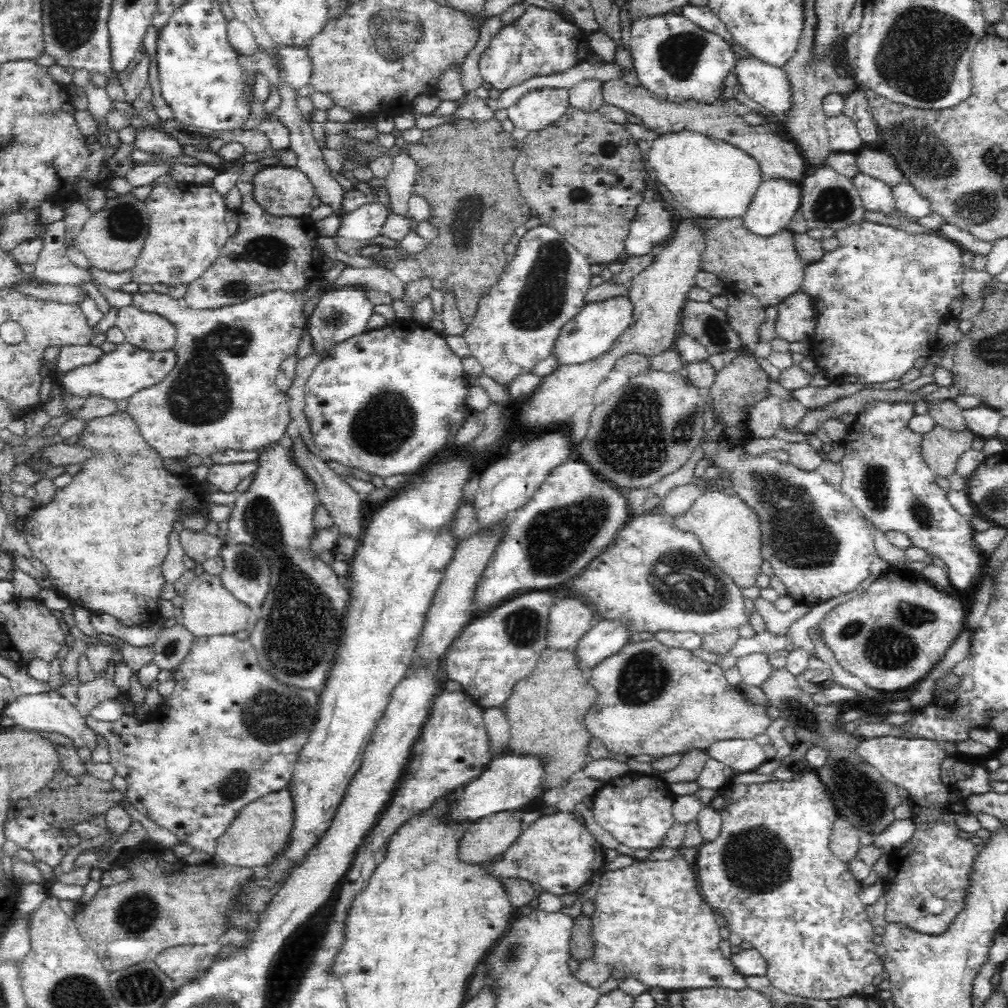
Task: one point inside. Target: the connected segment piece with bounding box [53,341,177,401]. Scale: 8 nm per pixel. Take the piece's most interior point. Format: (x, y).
(119, 374)

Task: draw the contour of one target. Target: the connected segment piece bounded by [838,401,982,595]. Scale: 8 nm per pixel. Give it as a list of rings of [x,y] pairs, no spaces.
[[[871,401],[859,411],[857,419],[850,424],[845,439],[839,443],[841,456],[838,464],[844,475],[839,491],[852,501],[859,516],[871,529],[874,526],[884,534],[890,531],[906,533],[912,545],[924,547],[928,554],[943,560],[950,589],[956,595],[961,595],[972,586],[974,578],[982,571],[980,557],[973,541],[974,530],[969,518],[958,516],[958,511],[954,509],[950,499],[946,498],[946,490],[938,485],[936,476],[925,463],[922,456],[923,434],[908,427],[915,414],[913,403],[908,401]]]

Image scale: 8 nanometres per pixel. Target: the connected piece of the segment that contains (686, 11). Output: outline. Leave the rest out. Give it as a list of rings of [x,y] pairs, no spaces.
[[[688,3],[682,6],[681,14],[690,20],[690,22],[693,22],[695,26],[702,27],[702,30],[717,34],[720,38],[723,38],[729,44],[735,57],[738,58],[737,60],[748,57],[752,58],[750,53],[736,42],[736,39],[732,37],[732,34],[726,28],[726,25],[712,12],[712,9],[708,5],[694,6]]]

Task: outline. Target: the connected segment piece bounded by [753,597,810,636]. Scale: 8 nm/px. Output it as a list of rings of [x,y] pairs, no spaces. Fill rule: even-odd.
[[[759,597],[753,600],[755,610],[760,613],[765,622],[765,631],[776,636],[786,636],[790,625],[802,616],[808,614],[810,607],[794,605],[789,611],[778,610],[773,602]]]

